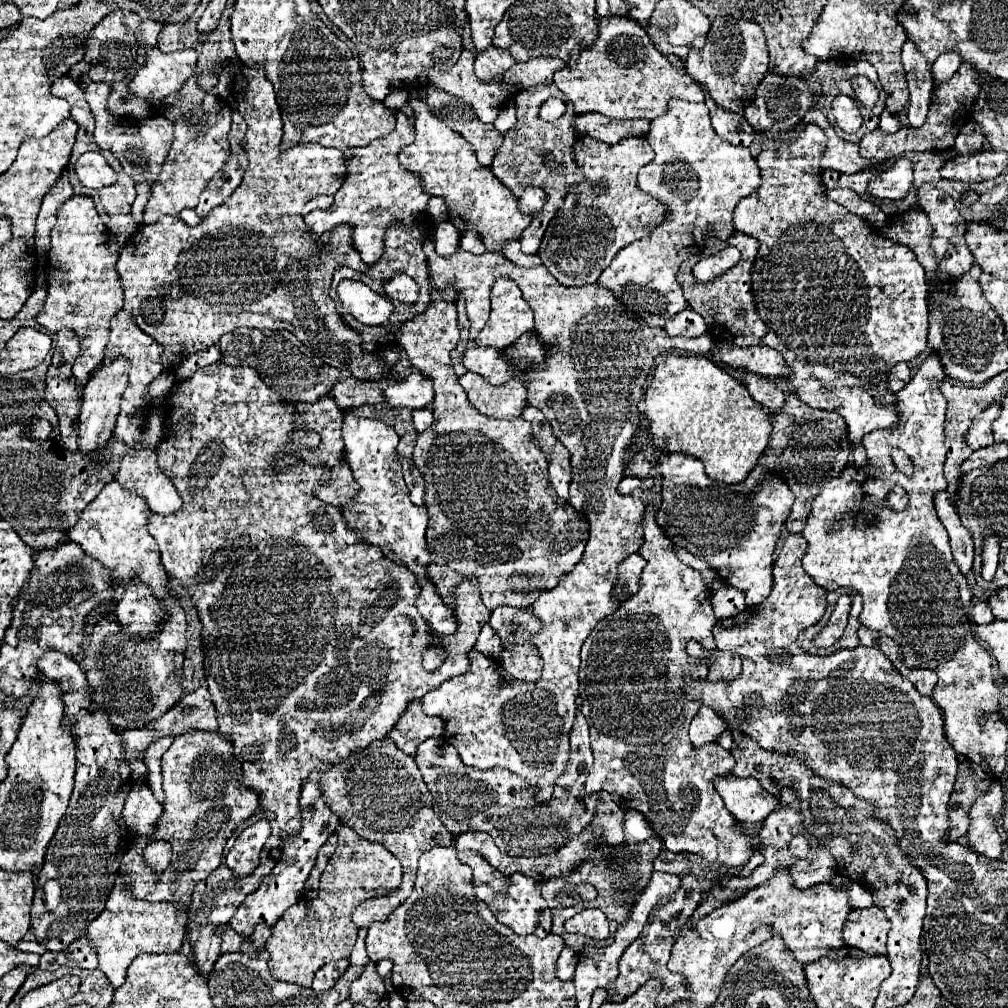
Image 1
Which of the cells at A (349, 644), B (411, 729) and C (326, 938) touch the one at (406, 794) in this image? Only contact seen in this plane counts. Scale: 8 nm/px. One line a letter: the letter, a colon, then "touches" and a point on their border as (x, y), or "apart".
A: touches (356, 752)
B: touches (398, 746)
C: touches (371, 899)

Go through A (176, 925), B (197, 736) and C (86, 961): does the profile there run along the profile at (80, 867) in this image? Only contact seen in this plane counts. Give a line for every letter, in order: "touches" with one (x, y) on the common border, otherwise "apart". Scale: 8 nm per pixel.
A: touches (104, 905)
B: touches (122, 854)
C: touches (75, 940)

